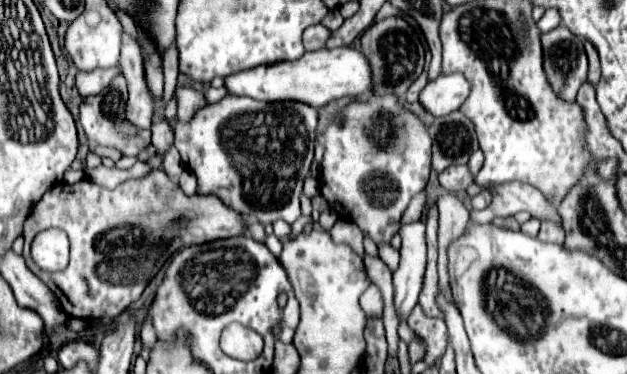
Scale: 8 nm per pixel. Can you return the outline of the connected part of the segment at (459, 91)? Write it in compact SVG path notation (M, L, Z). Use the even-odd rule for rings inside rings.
M448 74L430 80L426 88L420 92L418 102L432 116L446 116L460 108L464 98L468 98L468 80L462 74Z

